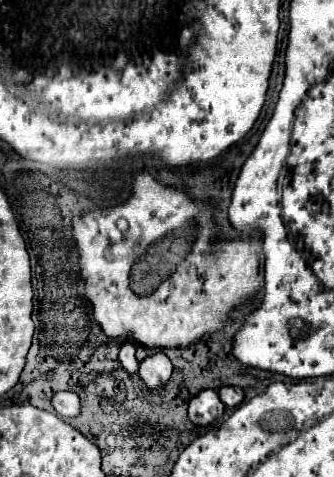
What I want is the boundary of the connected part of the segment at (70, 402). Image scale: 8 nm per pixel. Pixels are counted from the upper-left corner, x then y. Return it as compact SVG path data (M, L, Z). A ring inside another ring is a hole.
M57 392L51 400L53 408L63 418L75 418L81 412L81 400L75 392Z

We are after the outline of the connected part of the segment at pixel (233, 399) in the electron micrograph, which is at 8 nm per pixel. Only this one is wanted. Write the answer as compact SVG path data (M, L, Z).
M225 386L225 388L219 390L219 398L227 408L235 408L243 402L245 392L241 388L235 388L235 386Z

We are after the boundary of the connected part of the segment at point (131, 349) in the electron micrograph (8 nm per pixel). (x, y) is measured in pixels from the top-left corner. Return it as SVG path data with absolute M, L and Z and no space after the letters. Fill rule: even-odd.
M131 342L121 344L119 360L121 360L121 366L125 368L125 372L127 372L129 376L133 376L133 374L139 372L139 360L135 358L135 344L131 344Z

